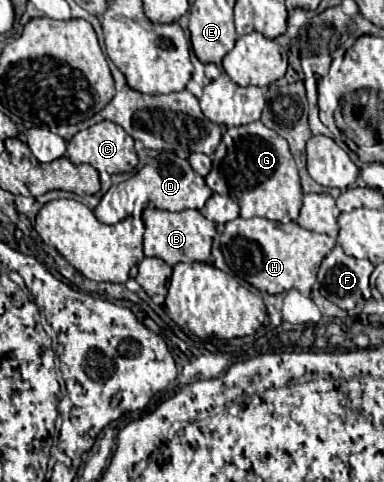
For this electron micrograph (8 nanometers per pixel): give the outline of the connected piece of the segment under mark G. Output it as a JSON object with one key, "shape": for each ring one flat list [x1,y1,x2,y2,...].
{"shape":[[253,121,247,123,243,127,229,127,223,135,221,147,225,147,225,153,215,153,211,157,213,167,209,171,209,175,205,177,207,185,213,191,221,191,221,183,227,185,227,193,229,197,235,197,235,201,241,207,241,217,243,219,251,219,251,217,265,217,271,221,281,221,281,223,289,223,295,221,301,209,301,201,303,201,303,191,301,191,301,183,299,183,299,175,297,175,297,165,293,161,293,155,289,151,287,141,277,135,273,129,267,129,261,121]]}

